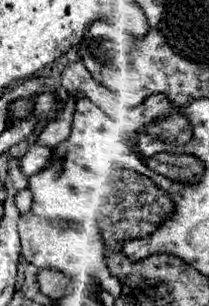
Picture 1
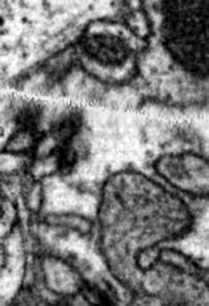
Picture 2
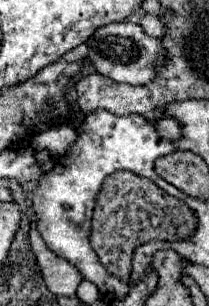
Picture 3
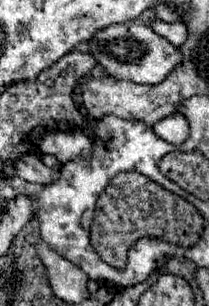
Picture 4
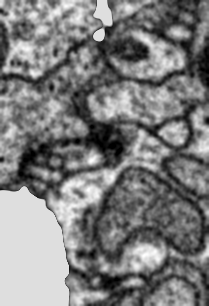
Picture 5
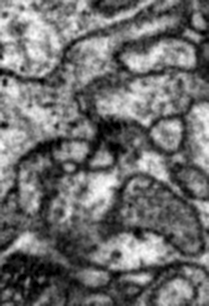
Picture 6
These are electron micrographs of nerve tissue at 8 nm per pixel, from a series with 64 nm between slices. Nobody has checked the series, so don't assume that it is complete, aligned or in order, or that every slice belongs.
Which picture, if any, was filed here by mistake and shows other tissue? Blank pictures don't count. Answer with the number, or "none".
none

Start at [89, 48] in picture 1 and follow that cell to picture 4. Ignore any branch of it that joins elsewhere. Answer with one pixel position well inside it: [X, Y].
[129, 51]

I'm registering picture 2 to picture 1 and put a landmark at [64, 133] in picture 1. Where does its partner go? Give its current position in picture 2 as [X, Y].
[68, 131]

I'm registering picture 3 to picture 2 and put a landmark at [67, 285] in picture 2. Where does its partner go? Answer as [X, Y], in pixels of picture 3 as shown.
[61, 284]

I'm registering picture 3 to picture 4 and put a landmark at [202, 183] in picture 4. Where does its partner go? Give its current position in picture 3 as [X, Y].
[199, 185]

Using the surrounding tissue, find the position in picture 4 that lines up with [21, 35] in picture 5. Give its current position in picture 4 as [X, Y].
[21, 33]

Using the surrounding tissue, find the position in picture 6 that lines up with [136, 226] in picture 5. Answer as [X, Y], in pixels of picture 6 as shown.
[135, 228]

